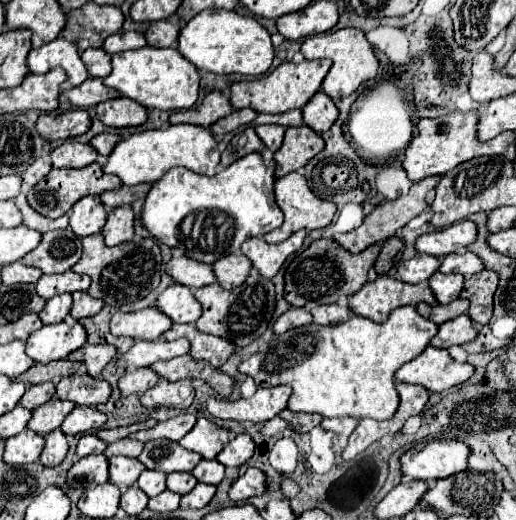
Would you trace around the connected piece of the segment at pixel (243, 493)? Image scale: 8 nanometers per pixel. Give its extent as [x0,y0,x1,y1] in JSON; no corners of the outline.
[229,467,267,501]

